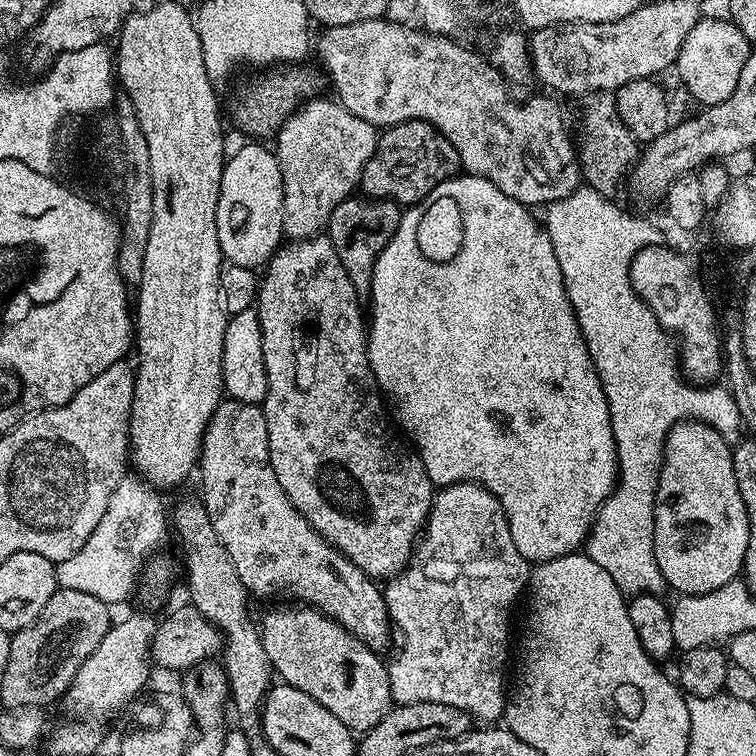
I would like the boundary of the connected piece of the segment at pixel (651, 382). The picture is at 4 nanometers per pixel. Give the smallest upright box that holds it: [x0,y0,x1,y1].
[546,186,744,598]

